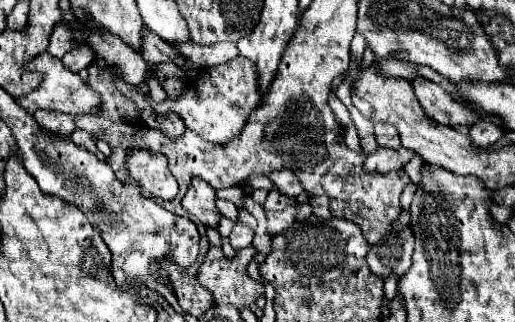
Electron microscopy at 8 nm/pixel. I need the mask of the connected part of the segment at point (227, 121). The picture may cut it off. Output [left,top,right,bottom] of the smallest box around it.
[134,56,262,144]

